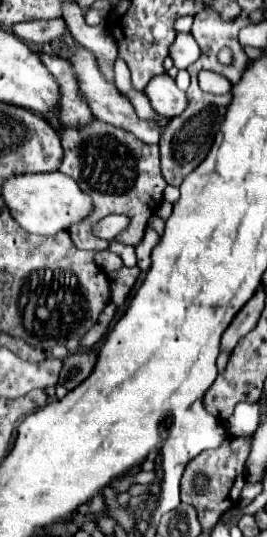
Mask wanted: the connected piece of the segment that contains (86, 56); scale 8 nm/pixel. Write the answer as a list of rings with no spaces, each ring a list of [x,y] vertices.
[[[71,48],[69,50],[69,62],[75,66],[75,72],[77,72],[77,78],[79,78],[79,88],[85,94],[85,98],[87,98],[87,102],[89,102],[91,112],[93,112],[95,118],[99,118],[99,120],[103,120],[103,122],[107,122],[111,126],[117,126],[121,130],[131,132],[135,138],[139,138],[145,144],[157,144],[159,142],[159,126],[155,122],[151,122],[151,120],[137,118],[137,114],[135,114],[129,98],[125,98],[123,94],[119,94],[117,88],[113,84],[109,84],[101,76],[101,72],[97,68],[97,62],[95,62],[95,56],[87,48]]]

